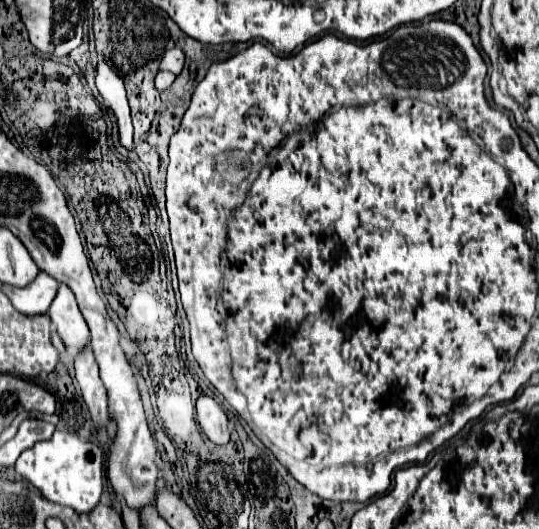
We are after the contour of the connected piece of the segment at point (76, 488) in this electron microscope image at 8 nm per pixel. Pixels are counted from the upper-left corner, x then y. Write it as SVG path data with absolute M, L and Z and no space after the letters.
M55 430L52 439L40 441L23 453L19 463L16 477L28 479L48 501L68 505L78 513L86 513L98 505L104 483L104 453L98 445L80 441L76 433Z

